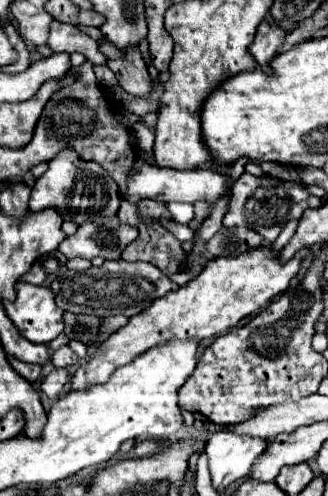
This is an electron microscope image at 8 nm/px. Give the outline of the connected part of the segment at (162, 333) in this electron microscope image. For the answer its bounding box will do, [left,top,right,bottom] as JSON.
[71,246,311,388]

